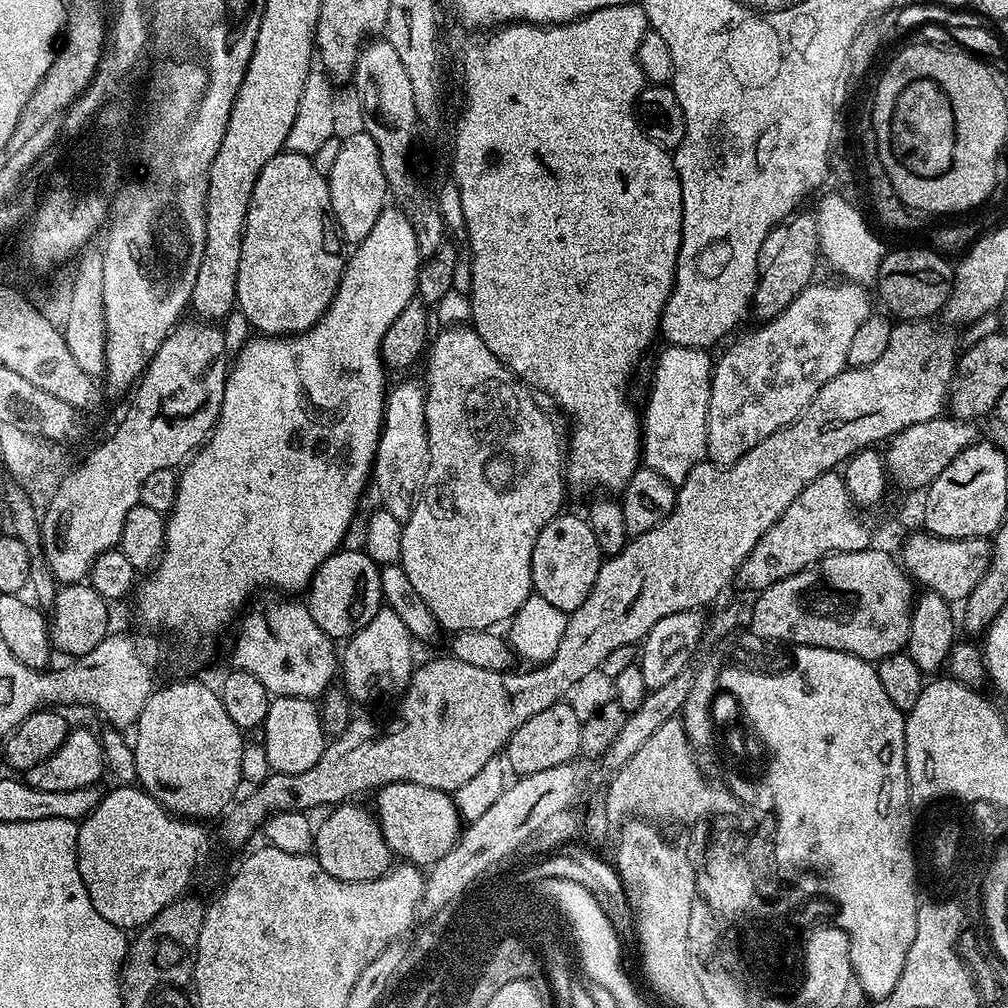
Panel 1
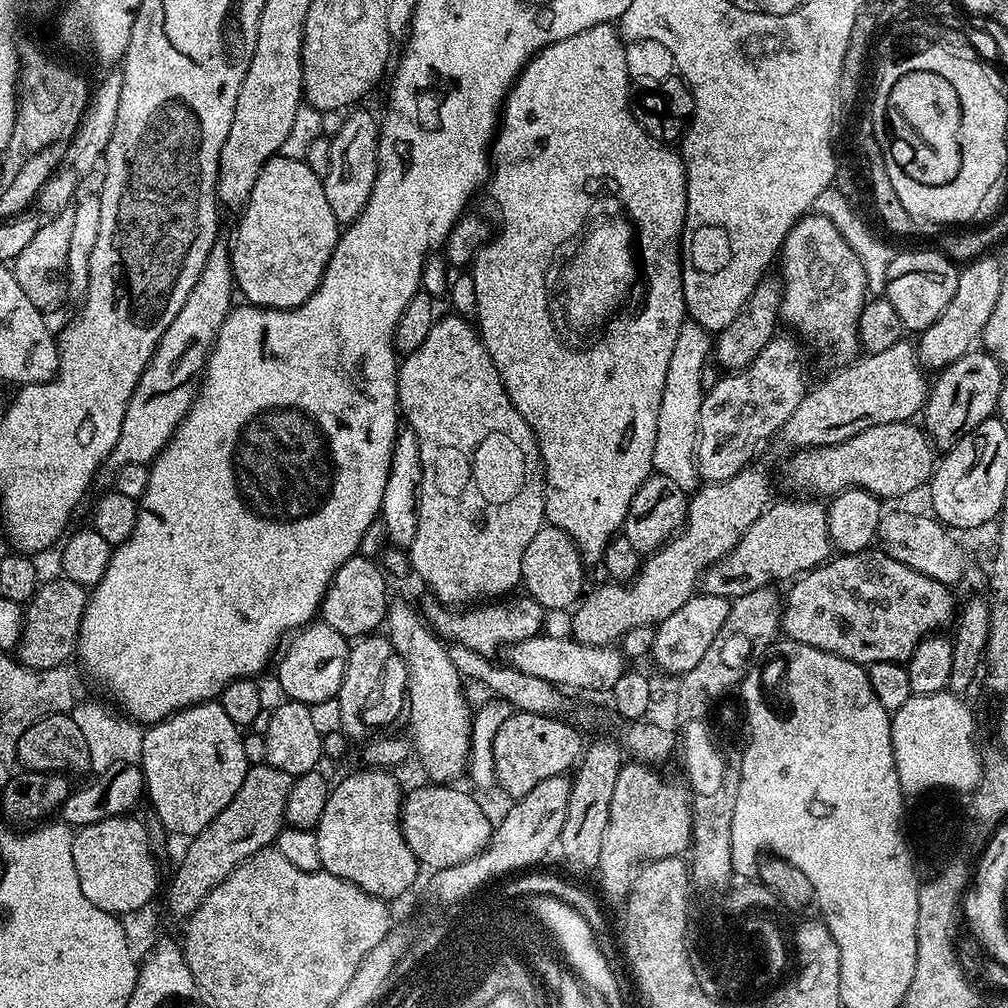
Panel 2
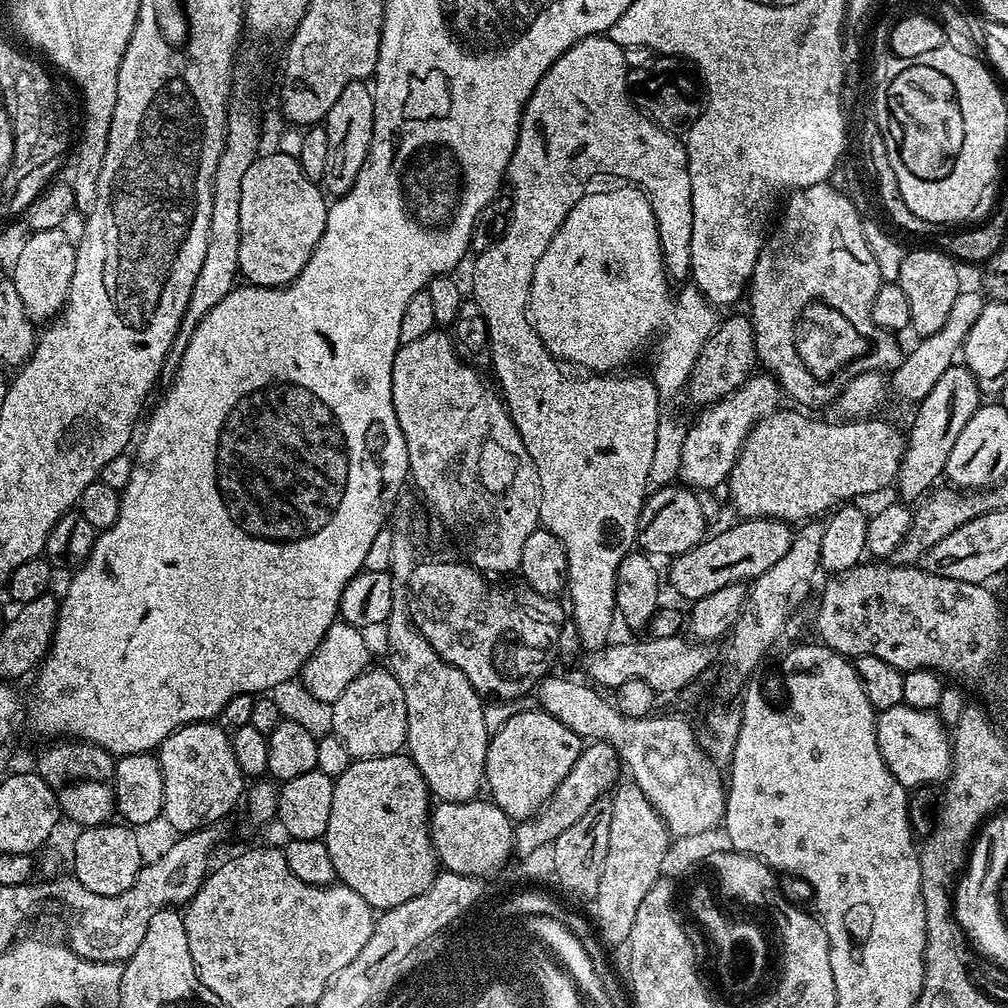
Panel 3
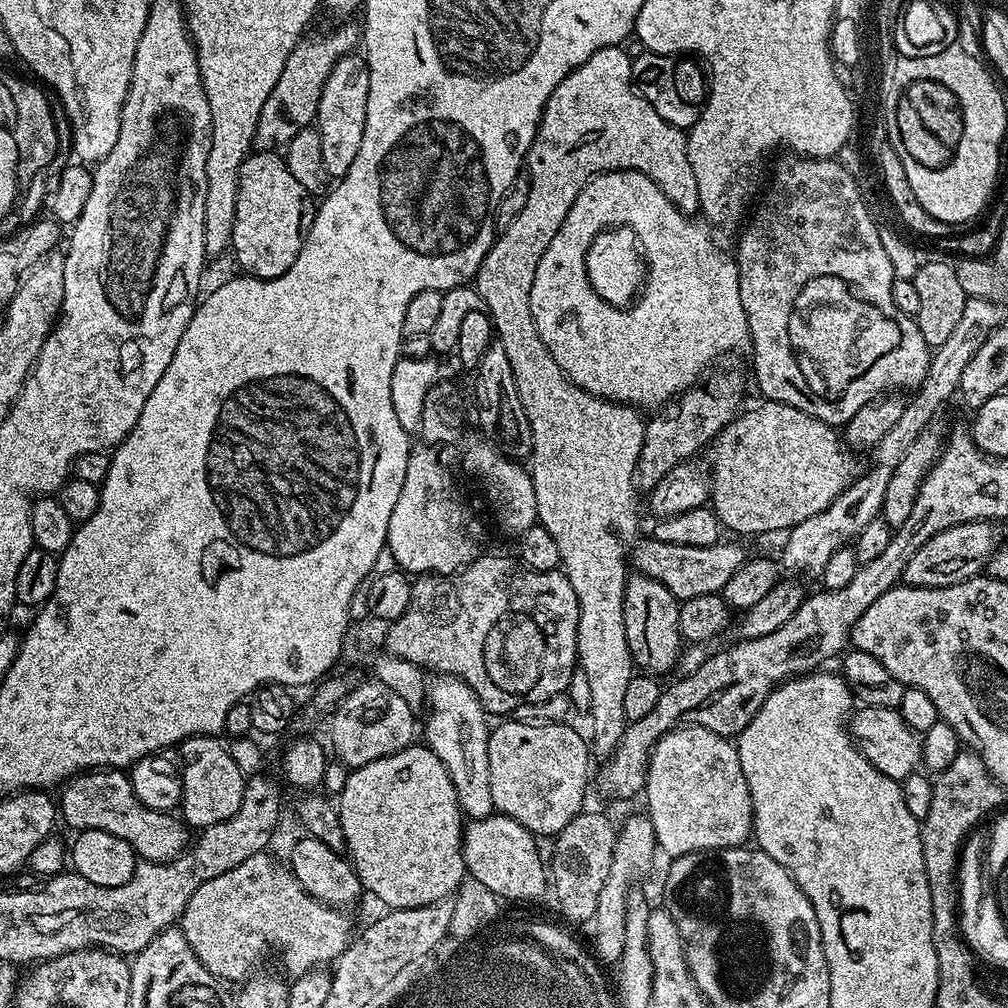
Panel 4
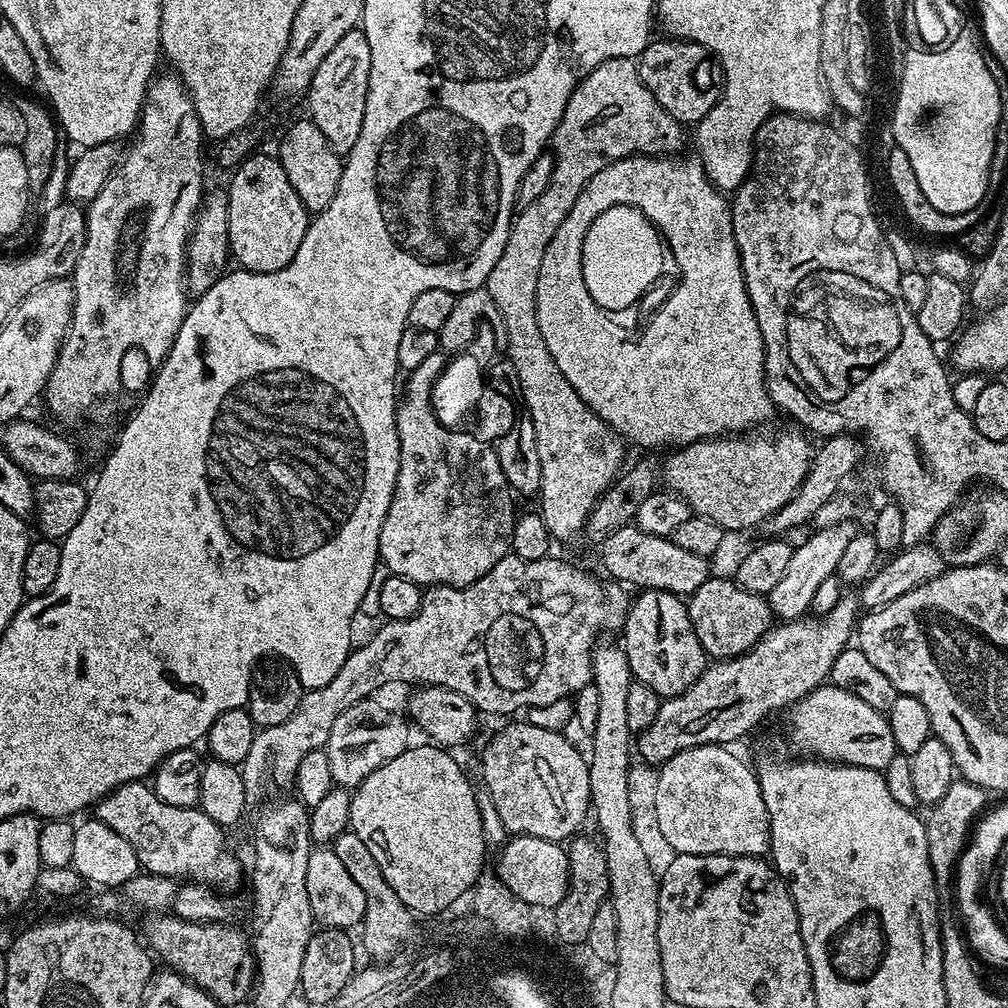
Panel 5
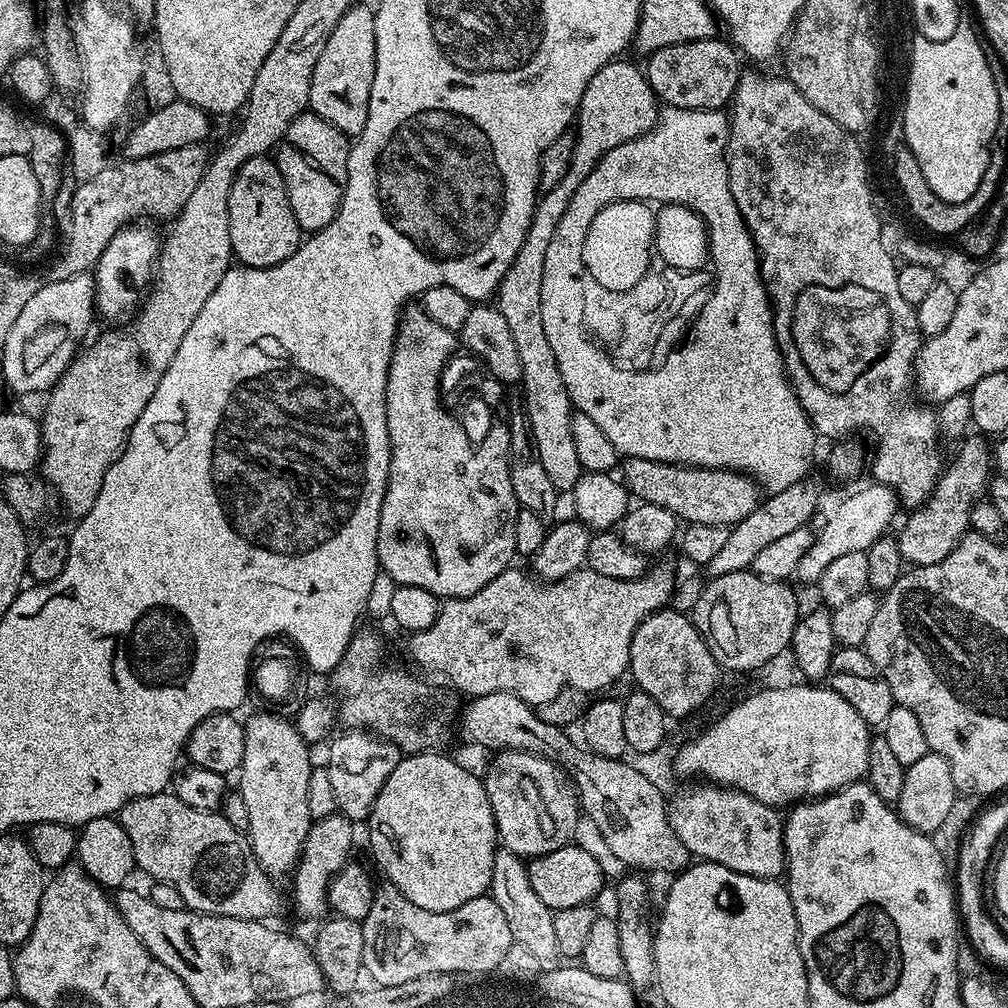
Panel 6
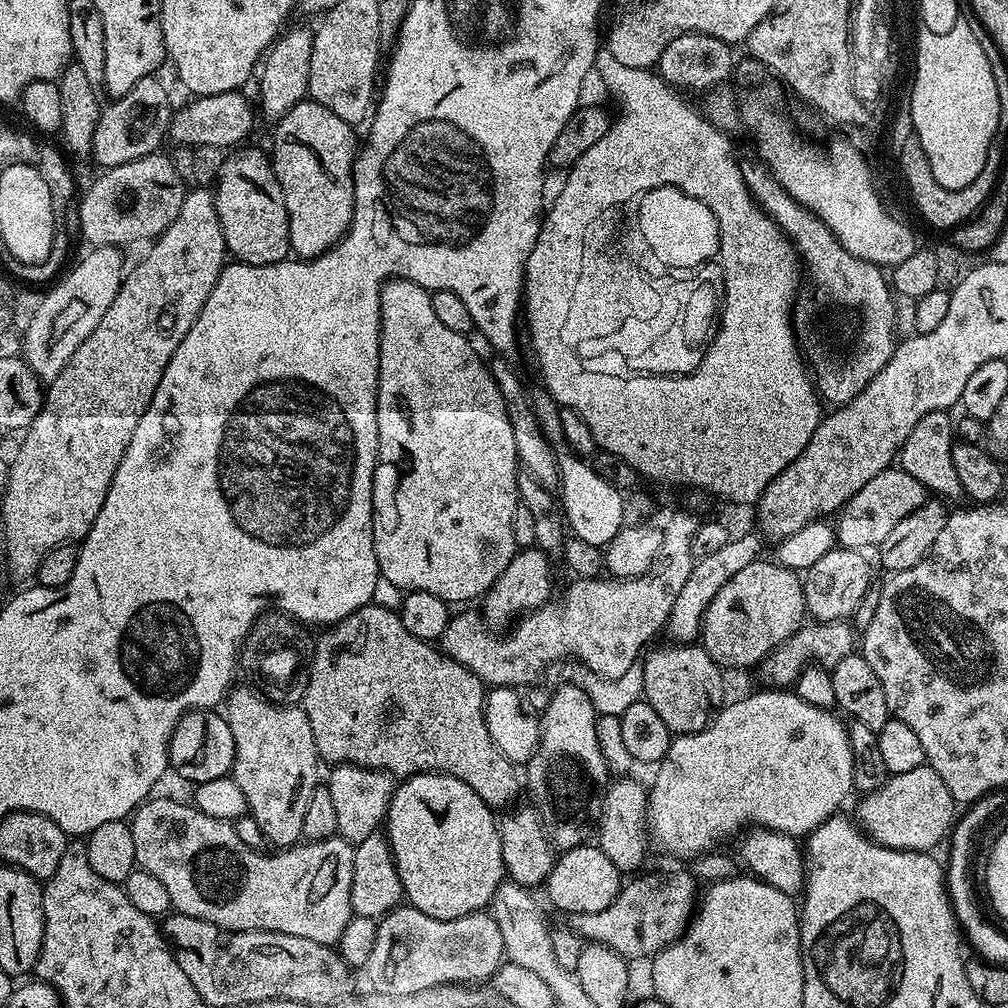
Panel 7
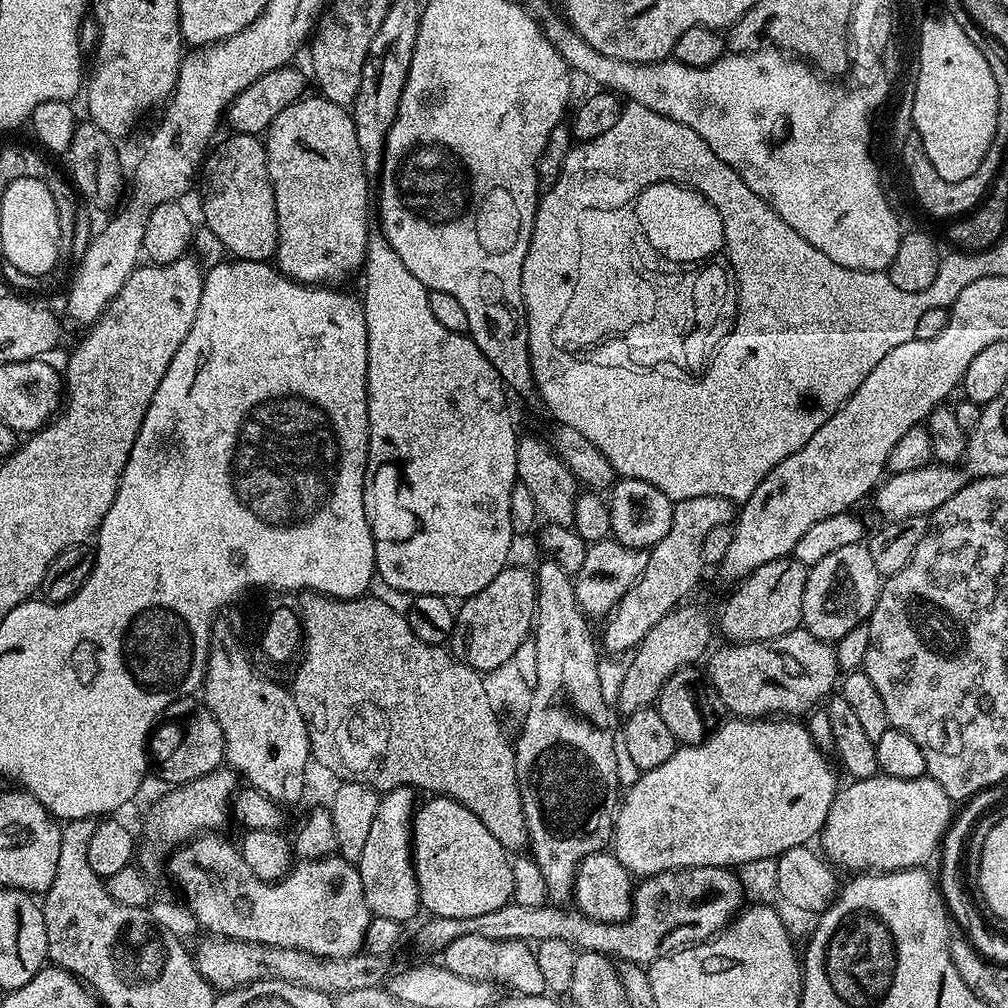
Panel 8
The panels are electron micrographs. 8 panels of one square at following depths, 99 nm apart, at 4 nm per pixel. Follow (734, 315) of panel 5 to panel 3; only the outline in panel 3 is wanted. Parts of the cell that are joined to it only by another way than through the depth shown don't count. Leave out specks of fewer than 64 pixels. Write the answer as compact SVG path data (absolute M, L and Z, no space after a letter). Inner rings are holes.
M620 187L624 188L612 188L609 192L585 191L578 203L568 211L554 238L550 238L550 246L546 246L546 250L542 250L542 258L536 260L528 295L529 317L536 327L538 338L542 338L546 350L553 358L560 362L569 360L580 368L588 368L584 370L592 374L615 373L616 362L622 362L628 350L638 346L638 342L647 345L652 338L650 330L658 324L662 326L664 322L670 322L674 336L670 340L670 346L666 344L666 352L654 352L650 372L656 384L682 382L687 385L684 372L692 372L688 364L694 364L706 338L710 338L710 334L716 329L717 309L695 286L682 289L676 297L668 293L670 276L663 266L663 250L654 210L648 197L639 188ZM644 246L652 248L654 272L608 272L608 268L616 268L620 260L628 264L628 258L632 254L638 254L638 250L642 250Z

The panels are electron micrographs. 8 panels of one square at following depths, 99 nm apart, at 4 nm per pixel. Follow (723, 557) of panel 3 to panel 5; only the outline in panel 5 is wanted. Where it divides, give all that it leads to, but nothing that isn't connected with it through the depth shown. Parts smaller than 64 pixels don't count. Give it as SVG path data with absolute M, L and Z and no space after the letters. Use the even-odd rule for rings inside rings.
M635 526L614 530L614 534L598 545L598 552L600 564L612 575L609 576L612 580L624 586L633 584L636 590L662 590L687 598L710 578L709 561L705 557L690 554L690 550L682 550L682 546L667 536L646 534Z

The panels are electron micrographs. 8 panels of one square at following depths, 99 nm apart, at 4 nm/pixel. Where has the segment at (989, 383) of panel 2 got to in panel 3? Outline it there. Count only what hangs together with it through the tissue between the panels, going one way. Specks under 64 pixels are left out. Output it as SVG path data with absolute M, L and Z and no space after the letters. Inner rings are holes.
M953 366L938 378L934 390L926 394L919 404L915 405L916 417L912 420L912 429L907 429L904 457L894 481L894 492L904 502L920 502L929 495L930 490L937 487L944 476L946 458L950 458L950 450L954 450L954 442L958 442L958 434L974 418L974 410L982 403L982 393L974 374L963 366Z

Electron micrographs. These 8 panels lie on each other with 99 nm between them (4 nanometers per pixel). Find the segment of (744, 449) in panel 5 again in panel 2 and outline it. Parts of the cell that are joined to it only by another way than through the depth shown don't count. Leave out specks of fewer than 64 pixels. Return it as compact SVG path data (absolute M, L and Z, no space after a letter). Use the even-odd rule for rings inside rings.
M916 422L874 426L841 444L796 450L791 455L784 468L789 482L800 491L797 493L815 494L820 498L831 498L846 488L865 488L885 501L895 496L908 496L931 481L938 463L937 449Z

